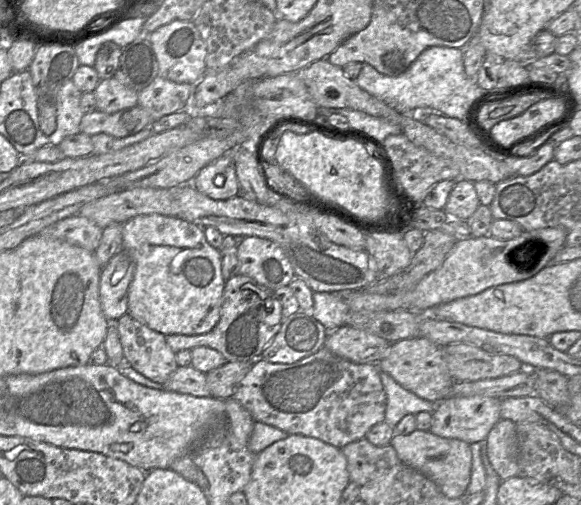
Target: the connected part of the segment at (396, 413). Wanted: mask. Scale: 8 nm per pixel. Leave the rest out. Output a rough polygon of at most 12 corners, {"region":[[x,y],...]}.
{"region":[[380,372],[386,393],[384,422],[395,427],[406,415],[433,413],[425,401]]}

